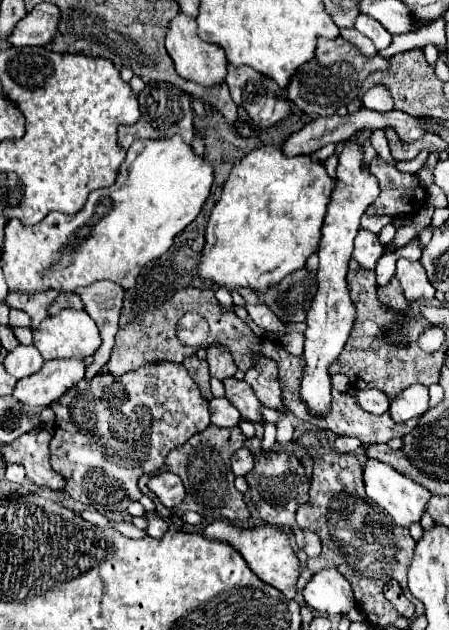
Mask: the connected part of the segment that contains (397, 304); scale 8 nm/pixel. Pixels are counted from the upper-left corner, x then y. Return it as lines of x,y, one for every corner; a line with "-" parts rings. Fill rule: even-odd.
393,277
391,279
391,283
387,285
387,287
379,287
379,301
385,305
385,307
389,307
389,309
395,309
395,311
399,311
399,313
409,313
411,311
411,307
409,307
409,301
403,297
403,289
401,289
401,285
399,285
399,281

